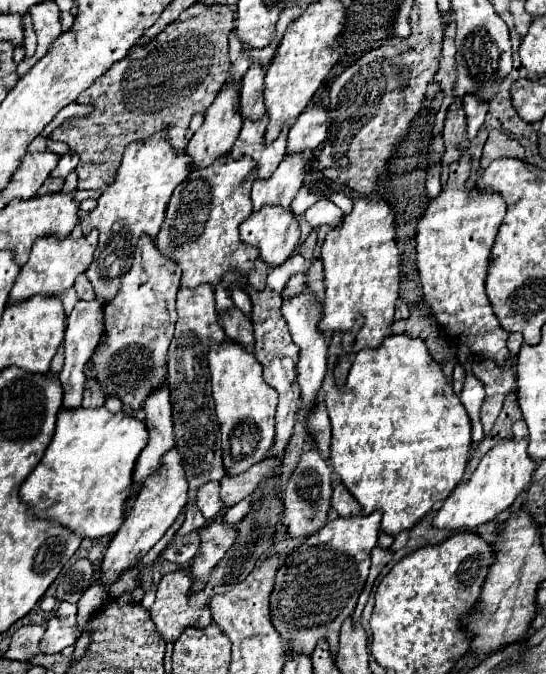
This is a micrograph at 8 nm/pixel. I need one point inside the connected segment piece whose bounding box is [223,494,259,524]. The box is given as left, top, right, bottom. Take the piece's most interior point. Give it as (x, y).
(237, 512)

